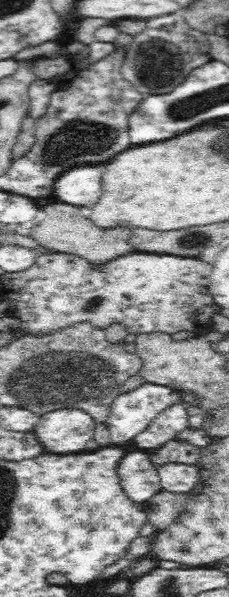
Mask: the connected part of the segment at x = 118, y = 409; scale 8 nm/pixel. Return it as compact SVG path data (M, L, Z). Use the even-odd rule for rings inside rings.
M144 383L131 392L118 394L113 399L111 409L109 410L110 446L122 449L133 447L133 441L149 427L158 413L173 405L183 406L184 403L186 403L184 393L173 390L165 385Z

